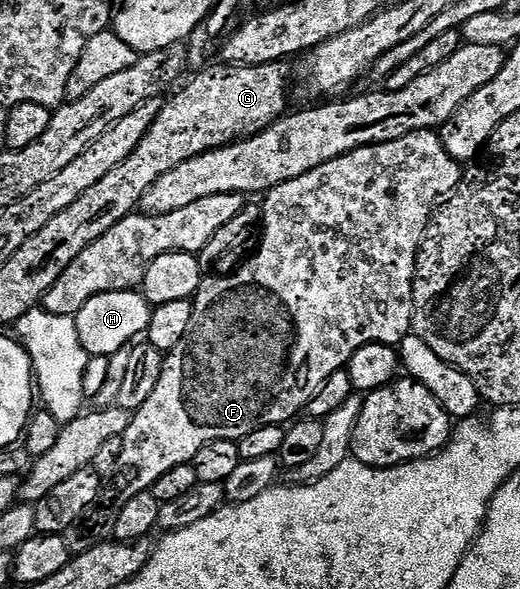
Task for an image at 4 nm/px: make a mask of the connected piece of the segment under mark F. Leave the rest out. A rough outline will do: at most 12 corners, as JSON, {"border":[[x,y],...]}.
{"border":[[436,130],[264,196],[132,412],[81,555],[205,443],[413,330]]}

